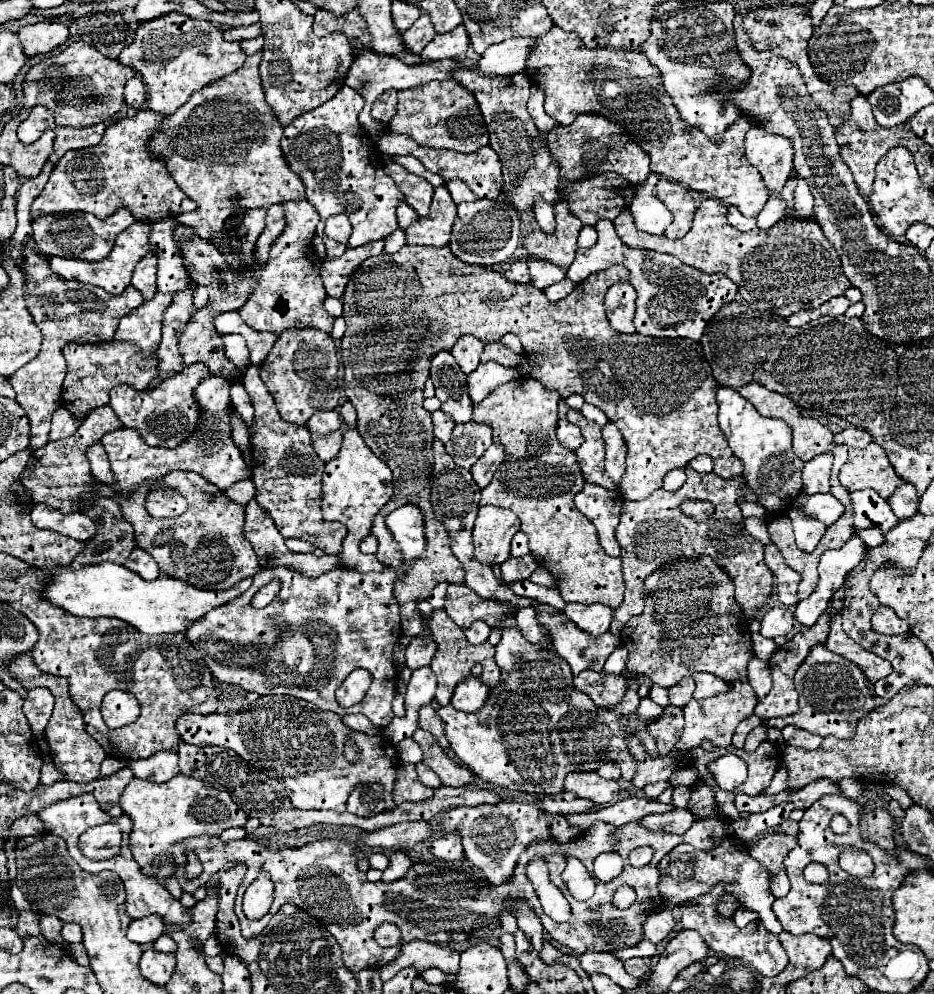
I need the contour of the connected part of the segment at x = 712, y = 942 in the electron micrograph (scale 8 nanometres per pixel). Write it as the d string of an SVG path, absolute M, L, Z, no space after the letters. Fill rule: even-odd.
M713 885L713 889L709 893L683 903L681 905L681 917L679 917L681 927L683 929L697 929L699 935L703 937L703 941L707 943L707 947L715 953L739 957L745 963L749 963L759 975L765 975L765 977L777 975L787 965L787 953L781 947L777 935L767 931L760 920L752 921L745 928L739 929L735 925L733 917L723 917L717 911L717 903L721 901L723 893L725 893L723 885ZM689 915L693 915L693 917L689 917Z

